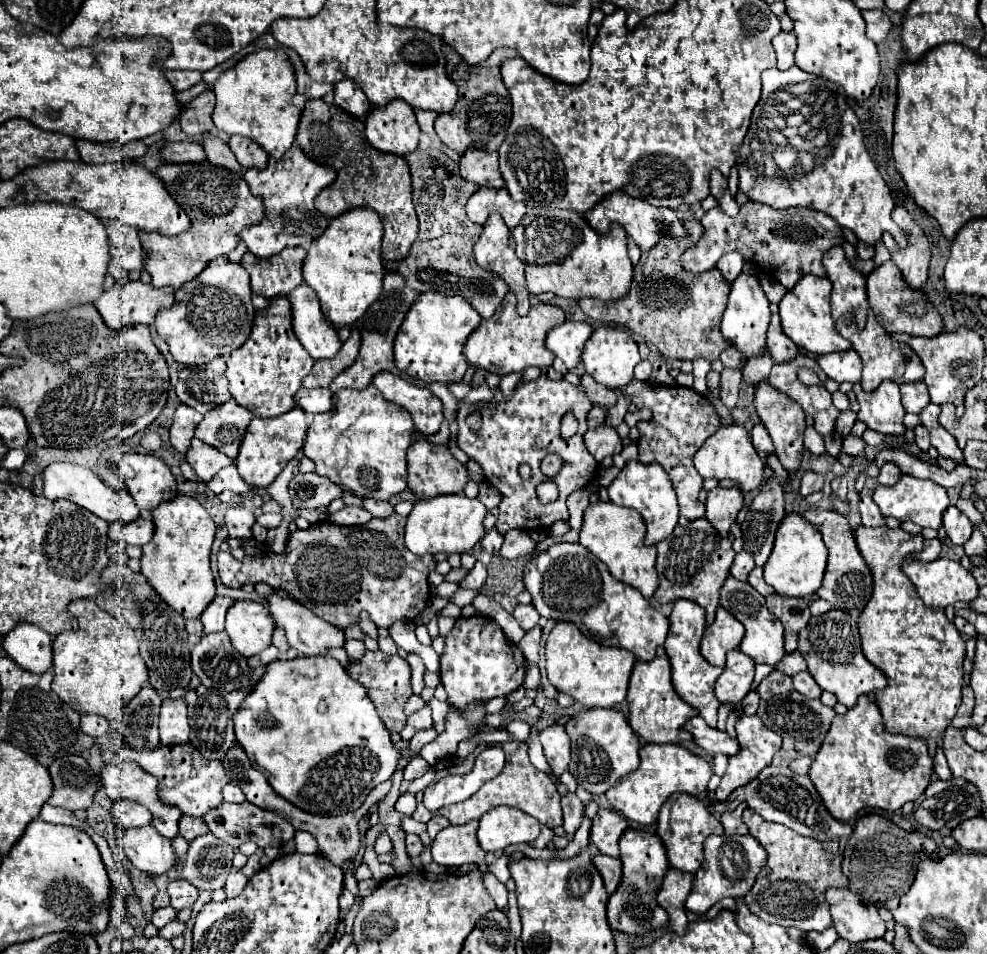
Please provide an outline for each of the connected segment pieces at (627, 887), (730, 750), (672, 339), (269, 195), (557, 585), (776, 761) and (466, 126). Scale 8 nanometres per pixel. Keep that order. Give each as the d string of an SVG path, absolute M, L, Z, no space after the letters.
M627 828L619 840L619 858L623 864L623 876L617 890L607 902L607 922L611 930L619 930L631 936L643 936L645 932L663 928L669 924L667 912L657 904L657 892L663 884L663 876L669 870L665 848L657 834L647 834L645 830Z
M701 716L691 718L683 728L693 736L693 742L697 746L701 746L703 750L707 750L711 754L717 754L717 752L727 754L727 756L737 754L737 748L739 748L737 740L731 738L727 732L721 732L717 728L707 726Z
M681 220L689 238L663 236L661 244L653 246L649 254L643 254L639 264L635 266L633 290L629 292L629 300L621 300L621 304L601 304L599 300L577 300L579 308L601 322L621 324L633 334L643 336L647 342L655 344L665 358L679 360L695 360L703 356L707 360L719 358L721 350L727 348L719 324L725 312L729 282L713 268L701 274L691 274L681 270L679 254L687 246L695 244L701 238L701 224L697 220Z
M291 146L279 160L269 158L267 168L263 170L247 170L243 178L247 180L251 194L259 196L265 204L265 214L261 222L241 232L241 240L245 242L247 250L257 258L269 258L289 246L307 248L317 236L321 236L321 232L325 232L329 224L327 218L315 210L313 198L323 188L327 188L335 180L335 176L337 174L333 168L309 160L297 146Z
M559 542L559 544L549 546L545 552L537 554L531 562L525 564L523 584L525 584L525 590L533 598L535 610L541 616L557 620L557 622L567 620L579 628L583 628L585 610L599 602L605 602L609 606L607 622L611 628L611 638L601 640L601 642L609 646L625 648L633 652L635 658L639 660L653 660L655 650L663 646L667 638L669 620L659 610L655 610L637 592L637 588L611 576L605 564L601 564L597 556L589 554L587 548L581 548L581 544Z
M773 670L759 686L757 692L761 694L761 704L759 704L759 718L763 720L763 724L767 728L773 728L781 738L783 738L783 746L777 752L777 756L773 756L773 766L789 766L791 760L799 758L799 756L815 756L817 750L821 748L821 742L831 726L831 720L835 716L835 710L821 704L821 700L809 700L805 696L801 696L793 684L791 678L779 670Z
M449 46L445 52L447 52L447 62L451 60L455 64L451 80L459 86L459 100L451 112L437 116L435 120L437 136L445 146L453 148L459 154L463 154L467 148L499 150L511 122L511 98L501 80L499 66L505 58L517 56L517 52L513 52L511 48L499 48L493 52L493 56L489 56L487 62L477 66L457 66L461 60L457 60L457 56L451 52Z

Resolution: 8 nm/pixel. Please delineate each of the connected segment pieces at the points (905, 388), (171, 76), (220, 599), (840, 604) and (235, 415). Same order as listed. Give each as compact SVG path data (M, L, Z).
M913 382L901 386L901 400L909 414L919 414L929 404L929 392L925 382Z
M163 68L163 76L169 80L169 84L175 90L187 90L187 88L195 86L197 82L201 82L201 72L177 72L177 70Z
M215 596L213 598L213 602L201 614L201 624L203 624L205 634L225 630L225 612L227 612L229 604L233 604L233 600L227 596Z
M815 506L815 508L809 508L807 512L803 512L803 516L821 530L823 540L825 540L825 544L829 548L827 570L825 570L823 584L817 590L817 598L823 598L823 600L831 602L835 610L847 612L849 616L857 618L863 612L863 608L869 602L869 598L871 598L871 592L873 592L873 576L871 576L871 570L865 564L865 560L861 558L861 552L859 552L859 548L855 544L853 528L849 526L847 518L841 516L835 510L823 510L823 508L817 508Z
M233 398L225 404L219 404L217 408L209 410L199 426L195 428L195 436L229 458L235 458L241 446L241 440L245 436L245 430L251 422L253 414L245 408L241 408Z

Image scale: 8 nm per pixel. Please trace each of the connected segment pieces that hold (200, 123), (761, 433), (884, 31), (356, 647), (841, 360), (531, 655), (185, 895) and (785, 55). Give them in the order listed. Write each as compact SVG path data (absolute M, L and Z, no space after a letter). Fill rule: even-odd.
M205 90L201 92L197 98L193 98L179 116L179 124L181 130L187 136L197 136L197 134L205 134L205 132L215 132L213 128L213 104L215 104L215 94L213 90Z
M755 424L753 426L753 430L751 430L751 442L753 442L755 450L761 452L761 454L771 454L773 452L773 442L771 442L771 438L769 438L769 434L767 434L767 430L765 430L763 424Z
M865 10L863 18L867 22L867 36L879 44L891 30L891 20L883 10Z
M347 639L344 644L348 656L353 659L360 659L365 651L366 647L363 642L355 639Z
M853 350L833 352L829 356L817 356L815 362L837 384L843 384L843 382L855 384L861 378L861 360L857 360L857 354Z
M535 626L531 632L523 636L523 640L517 644L527 660L527 664L537 664L539 662L539 640L541 640L541 628Z
M173 880L173 882L169 882L167 894L169 894L169 900L171 900L171 908L175 908L177 912L183 910L183 908L193 906L193 902L199 896L197 888L193 888L187 880Z
M779 32L773 38L773 48L777 52L777 68L779 70L787 70L795 64L793 62L793 54L795 54L795 48L797 48L795 32Z

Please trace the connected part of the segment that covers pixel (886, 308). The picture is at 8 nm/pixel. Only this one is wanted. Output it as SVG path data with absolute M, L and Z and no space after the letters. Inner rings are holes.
M889 260L877 266L873 272L867 274L867 300L871 310L875 312L879 324L891 332L905 332L911 336L937 336L943 332L943 318L933 308L933 304L925 298L921 290L909 288L899 274L899 268Z

